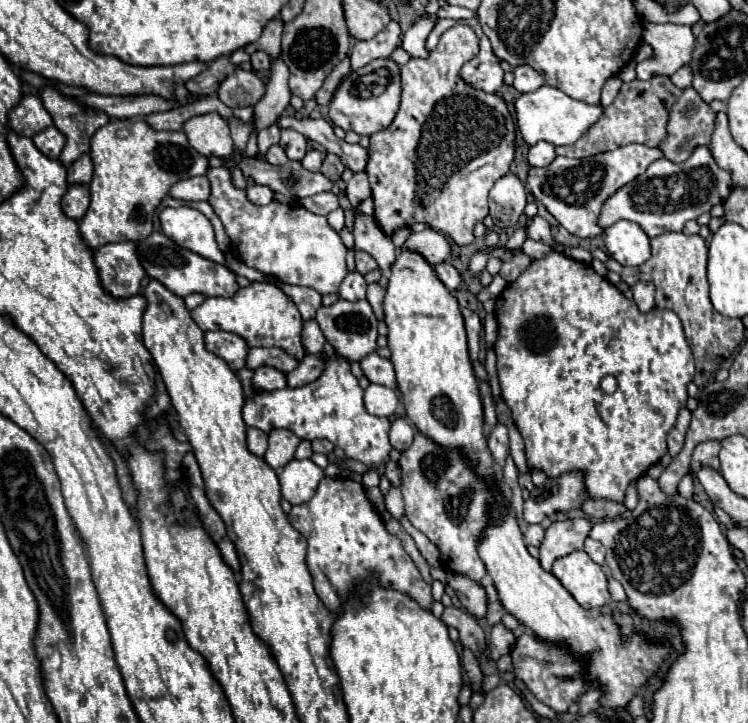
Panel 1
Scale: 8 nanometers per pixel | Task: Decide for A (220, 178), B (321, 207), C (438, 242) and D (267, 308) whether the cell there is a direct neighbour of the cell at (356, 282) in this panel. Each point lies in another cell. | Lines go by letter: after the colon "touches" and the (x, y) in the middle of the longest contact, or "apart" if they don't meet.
A: touches (340, 283)
B: apart
C: apart
D: apart

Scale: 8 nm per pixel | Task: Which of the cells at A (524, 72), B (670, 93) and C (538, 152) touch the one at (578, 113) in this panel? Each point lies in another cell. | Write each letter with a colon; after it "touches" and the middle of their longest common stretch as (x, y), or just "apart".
A: touches (532, 91)
B: touches (583, 133)
C: touches (541, 141)

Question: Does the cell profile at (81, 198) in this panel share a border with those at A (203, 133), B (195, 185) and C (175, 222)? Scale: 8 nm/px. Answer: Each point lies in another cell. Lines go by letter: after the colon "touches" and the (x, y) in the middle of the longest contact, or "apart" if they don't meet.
A: apart
B: apart
C: apart

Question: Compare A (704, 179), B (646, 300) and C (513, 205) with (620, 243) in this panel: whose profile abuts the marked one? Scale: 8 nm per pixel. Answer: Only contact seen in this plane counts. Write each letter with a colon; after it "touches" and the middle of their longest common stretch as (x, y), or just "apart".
A: touches (633, 222)
B: apart
C: apart

